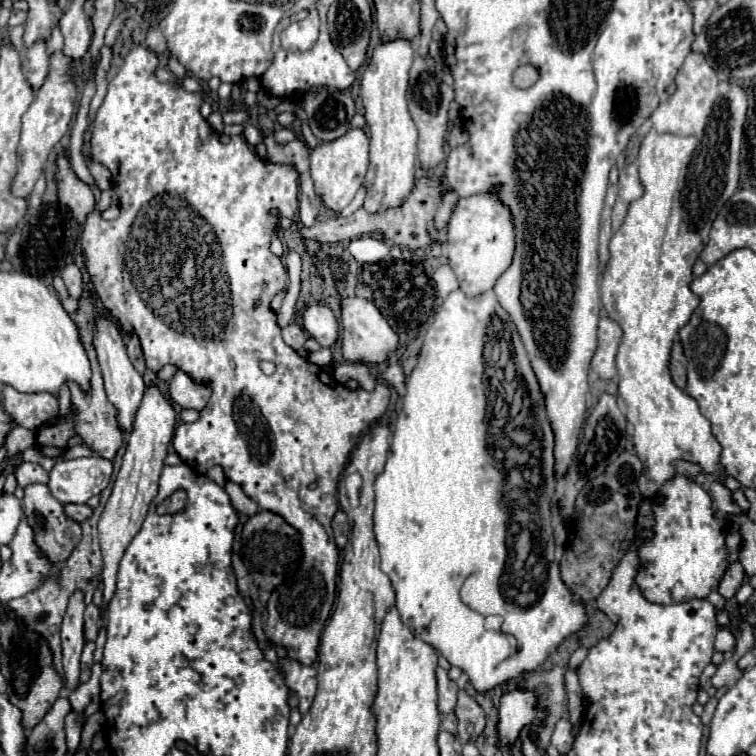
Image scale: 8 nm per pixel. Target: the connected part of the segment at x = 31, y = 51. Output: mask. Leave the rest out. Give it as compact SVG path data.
M37 40L33 46L27 48L23 56L23 74L27 82L37 90L43 86L45 78L49 72L49 52L47 52L47 42Z

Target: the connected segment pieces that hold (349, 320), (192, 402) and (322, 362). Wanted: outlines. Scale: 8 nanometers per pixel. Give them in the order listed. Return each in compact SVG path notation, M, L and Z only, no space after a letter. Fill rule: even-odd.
M341 292L341 324L343 324L343 356L349 362L385 362L389 352L399 346L397 334L381 316L377 306L361 296Z
M177 370L169 380L169 398L181 408L203 410L209 402L211 390L205 384L195 384L185 372Z
M321 348L319 352L309 354L309 362L317 364L317 366L327 366L327 364L331 364L331 350L329 350L329 348Z

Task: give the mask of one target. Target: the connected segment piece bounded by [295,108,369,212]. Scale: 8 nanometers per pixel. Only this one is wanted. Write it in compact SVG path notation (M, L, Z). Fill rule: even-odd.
M295 108L295 112L303 122L303 136L311 150L309 172L311 172L311 180L315 184L317 198L321 200L321 204L327 210L341 212L353 200L355 192L363 186L363 178L365 178L367 166L369 166L369 140L363 130L351 130L351 132L347 132L347 136L341 136L339 140L333 140L331 144L315 144L315 138L311 136L311 130L307 128L305 112L301 108Z

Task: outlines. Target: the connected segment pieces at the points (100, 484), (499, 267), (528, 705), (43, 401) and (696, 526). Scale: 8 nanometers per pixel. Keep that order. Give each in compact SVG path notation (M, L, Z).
M99 456L57 462L49 474L51 494L61 504L85 504L91 496L101 494L111 482L113 466Z
M495 196L459 198L449 220L445 254L457 274L459 286L463 288L463 292L467 292L467 296L477 296L479 292L491 290L495 286L495 280L509 268L513 250L515 230L511 212L507 212L507 208L503 208L503 204L495 200Z
M507 692L501 696L499 706L499 742L501 744L513 744L527 724L535 724L543 720L545 712L535 708L537 694L533 692Z
M11 386L3 390L3 406L13 416L13 420L29 430L37 430L45 422L57 418L57 398L43 392L43 394L23 394Z
M675 476L661 488L661 498L653 500L653 512L657 520L655 534L639 546L639 558L645 562L645 568L637 576L637 584L643 596L657 604L707 598L719 586L727 568L727 522L715 518L709 492L687 476Z

